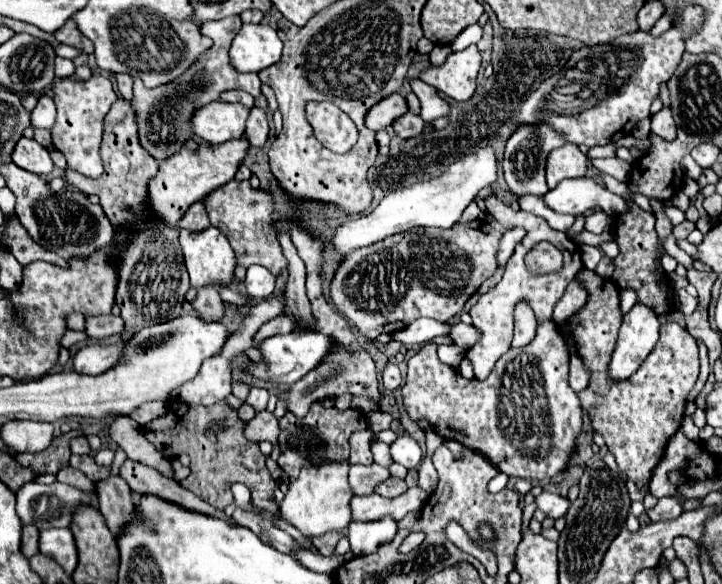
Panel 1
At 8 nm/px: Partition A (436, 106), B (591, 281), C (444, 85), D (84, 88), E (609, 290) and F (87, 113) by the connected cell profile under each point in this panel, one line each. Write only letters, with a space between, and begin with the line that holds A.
A
B E
C
D F

